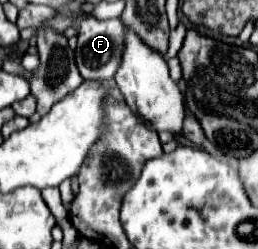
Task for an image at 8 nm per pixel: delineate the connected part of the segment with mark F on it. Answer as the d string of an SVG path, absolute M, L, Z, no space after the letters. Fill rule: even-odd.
M87 18L77 36L75 62L85 80L113 78L123 54L123 26L119 18Z

